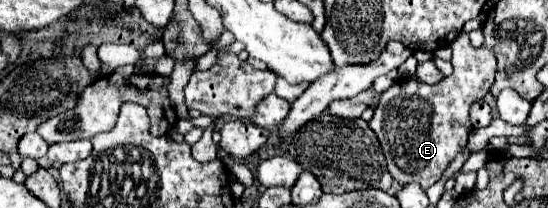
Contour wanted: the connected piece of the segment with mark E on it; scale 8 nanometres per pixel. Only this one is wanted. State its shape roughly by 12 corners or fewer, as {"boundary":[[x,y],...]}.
{"boundary":[[464,31],[454,73],[382,93],[368,123],[400,187],[426,191],[466,147],[496,57]]}

